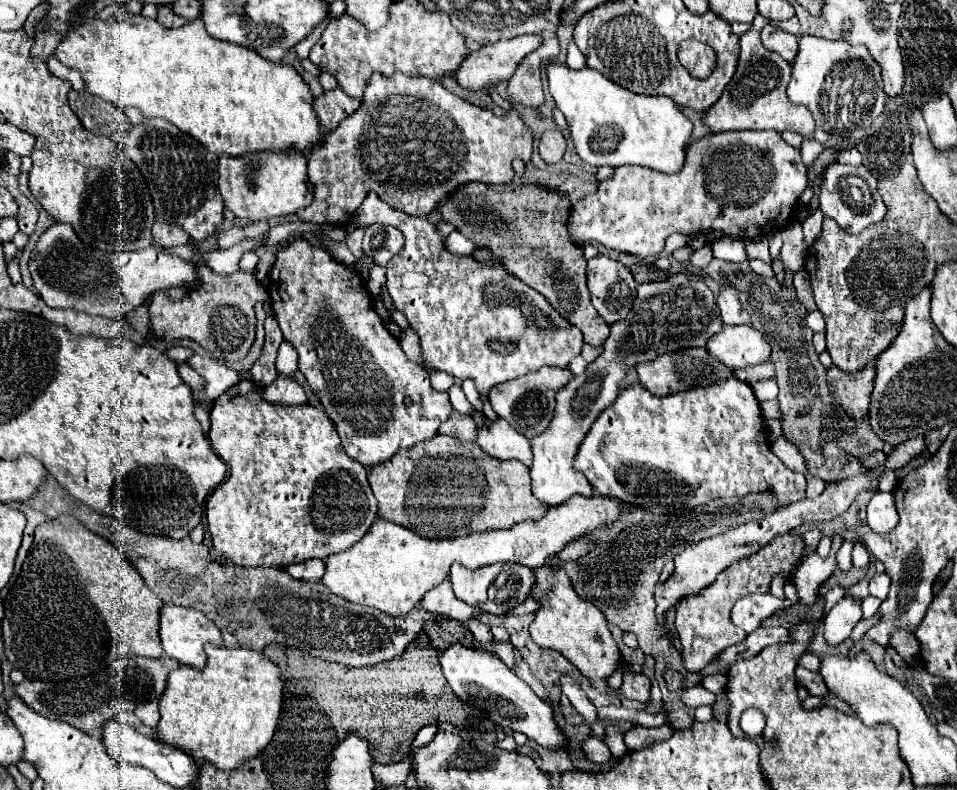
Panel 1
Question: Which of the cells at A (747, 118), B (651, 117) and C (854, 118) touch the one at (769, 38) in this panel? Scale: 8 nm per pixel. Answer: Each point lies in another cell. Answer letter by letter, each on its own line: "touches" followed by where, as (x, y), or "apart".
A: touches (770, 49)
B: apart
C: touches (797, 50)

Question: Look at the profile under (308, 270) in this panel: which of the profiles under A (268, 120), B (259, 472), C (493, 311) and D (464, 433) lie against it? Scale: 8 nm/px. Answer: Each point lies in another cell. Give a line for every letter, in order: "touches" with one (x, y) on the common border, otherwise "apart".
A: apart
B: touches (341, 442)
C: touches (424, 368)
D: touches (444, 421)

